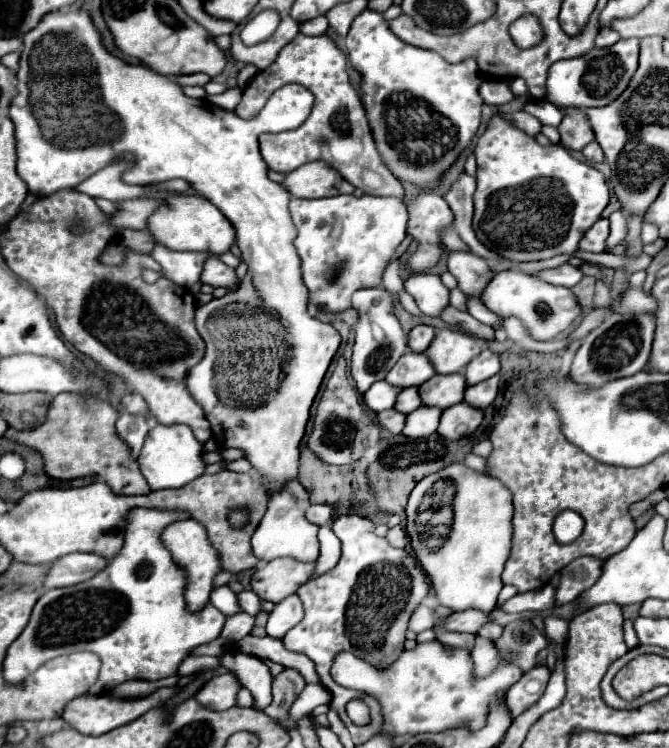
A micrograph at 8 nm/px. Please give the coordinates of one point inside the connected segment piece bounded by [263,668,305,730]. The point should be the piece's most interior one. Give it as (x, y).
(287, 686)

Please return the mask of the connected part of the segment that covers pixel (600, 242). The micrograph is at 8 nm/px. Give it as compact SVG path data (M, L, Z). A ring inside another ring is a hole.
M599 218L599 222L595 222L593 228L589 228L587 234L583 236L579 248L587 252L605 252L607 236L609 236L609 220Z

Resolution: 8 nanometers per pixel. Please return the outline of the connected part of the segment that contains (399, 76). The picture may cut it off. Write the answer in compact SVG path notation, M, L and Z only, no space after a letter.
M365 8L363 14L353 20L345 42L349 62L357 72L361 72L363 106L377 142L377 150L381 152L387 168L401 180L413 182L419 188L433 190L441 174L469 146L471 138L479 128L483 98L479 96L477 88L483 80L479 80L477 62L465 60L459 64L449 64L435 52L405 44L389 30L389 24L383 14L369 8Z

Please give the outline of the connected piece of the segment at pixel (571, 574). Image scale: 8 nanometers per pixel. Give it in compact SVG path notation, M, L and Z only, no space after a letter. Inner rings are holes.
M577 558L573 560L569 566L565 566L561 572L561 584L557 588L557 606L569 604L575 598L579 598L579 594L583 594L589 586L593 586L597 582L597 576L601 576L603 570L603 562L599 558Z

